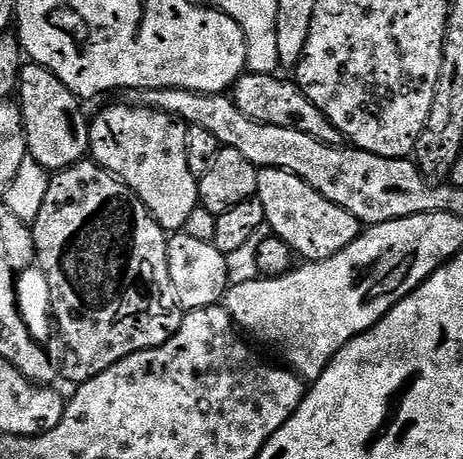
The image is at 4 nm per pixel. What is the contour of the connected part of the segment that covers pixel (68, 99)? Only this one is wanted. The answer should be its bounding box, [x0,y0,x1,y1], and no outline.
[17,63,91,171]

